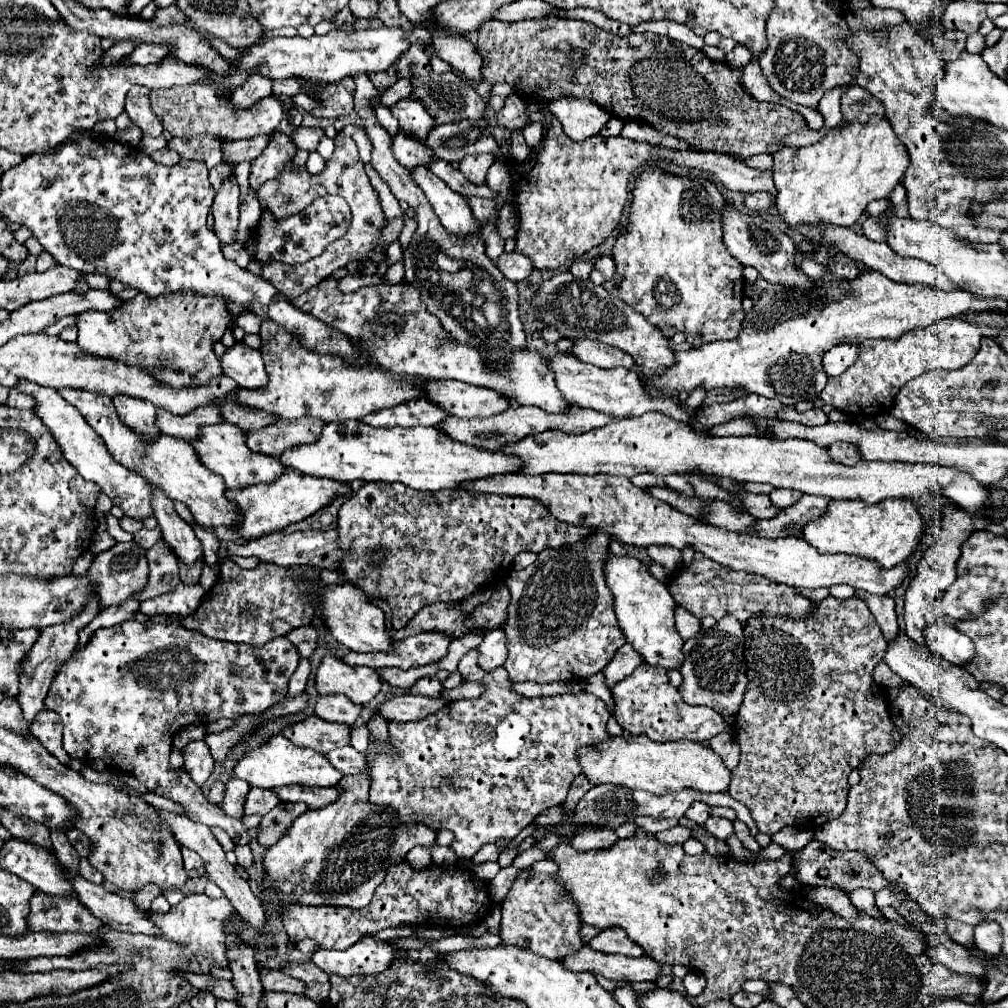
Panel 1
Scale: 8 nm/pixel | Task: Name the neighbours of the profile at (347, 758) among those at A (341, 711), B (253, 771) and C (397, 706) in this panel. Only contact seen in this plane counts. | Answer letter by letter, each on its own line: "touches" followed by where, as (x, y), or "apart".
A: apart
B: touches (333, 765)
C: apart

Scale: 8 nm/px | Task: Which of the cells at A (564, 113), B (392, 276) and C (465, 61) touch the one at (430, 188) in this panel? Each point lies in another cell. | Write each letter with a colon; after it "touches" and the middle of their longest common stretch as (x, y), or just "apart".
A: apart
B: apart
C: apart

